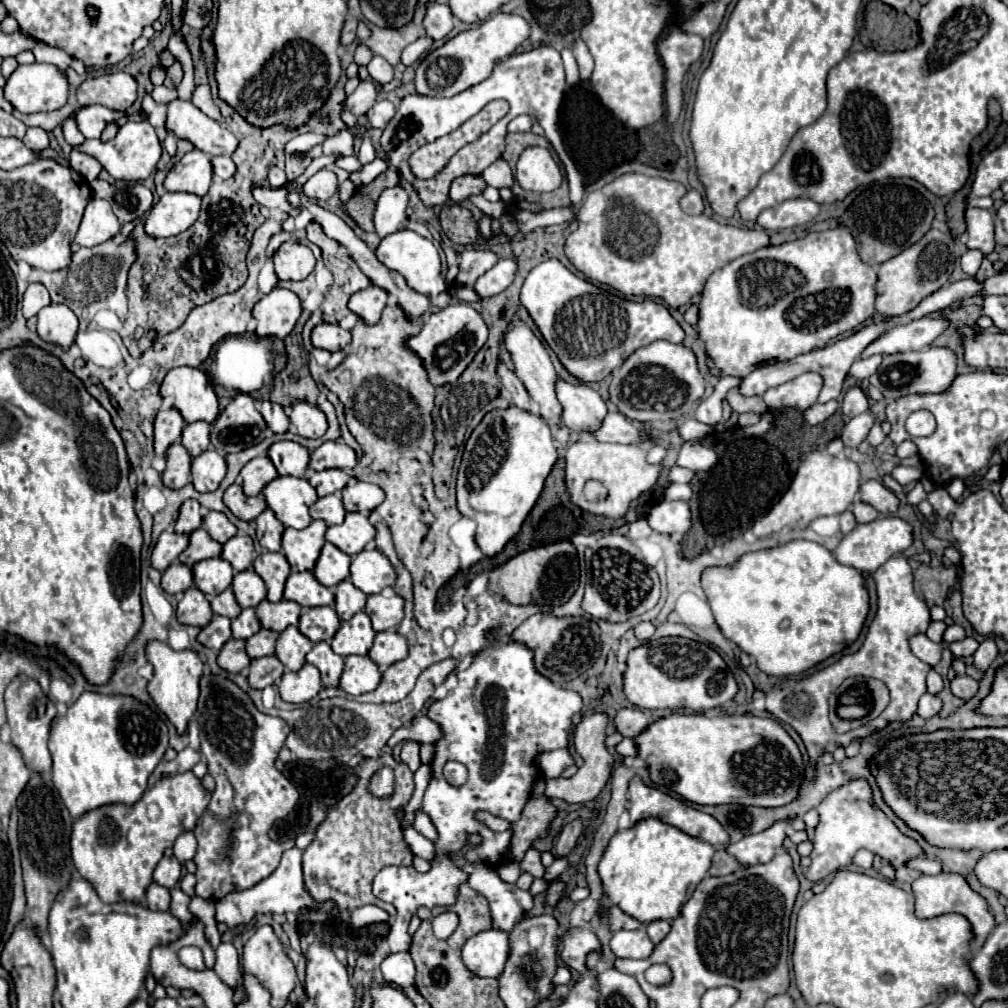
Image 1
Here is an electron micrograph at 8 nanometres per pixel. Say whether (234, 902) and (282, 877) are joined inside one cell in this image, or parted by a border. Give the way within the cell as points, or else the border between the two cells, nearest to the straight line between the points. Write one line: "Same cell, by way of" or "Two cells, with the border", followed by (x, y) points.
Same cell, by way of (240, 897)

